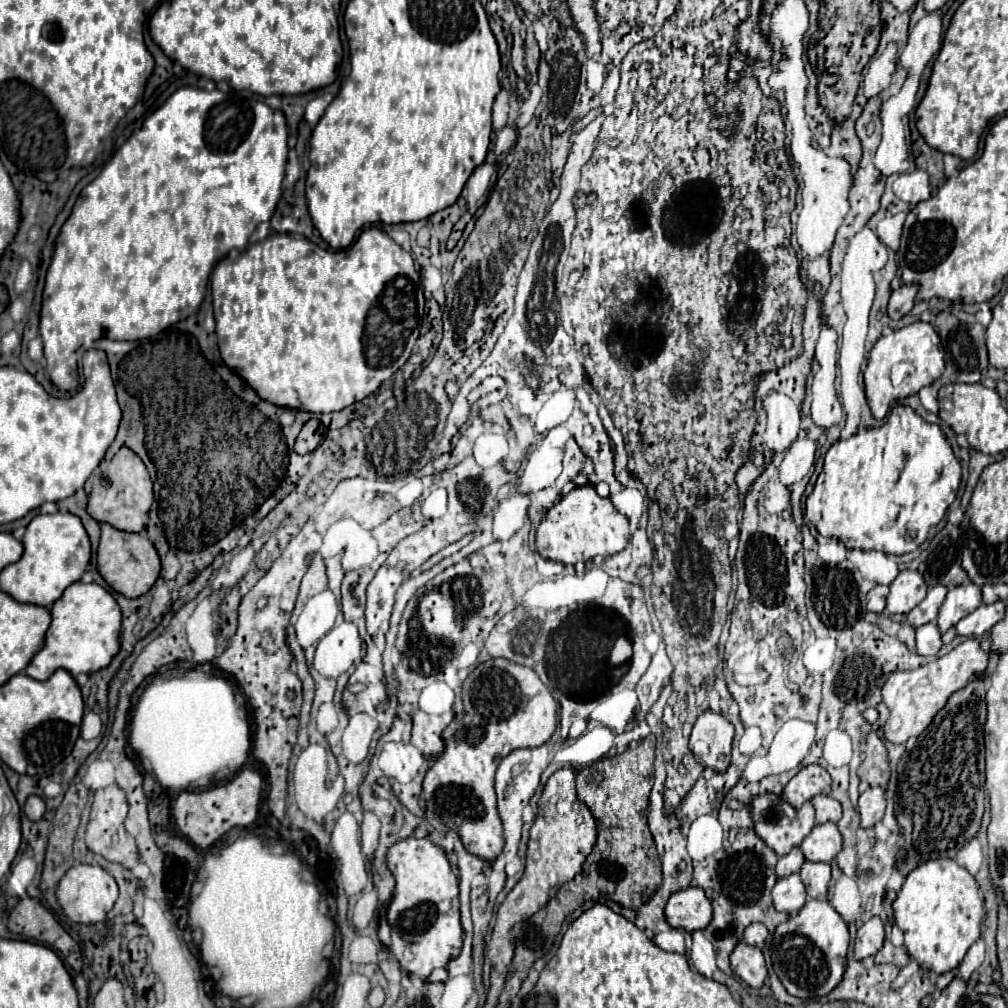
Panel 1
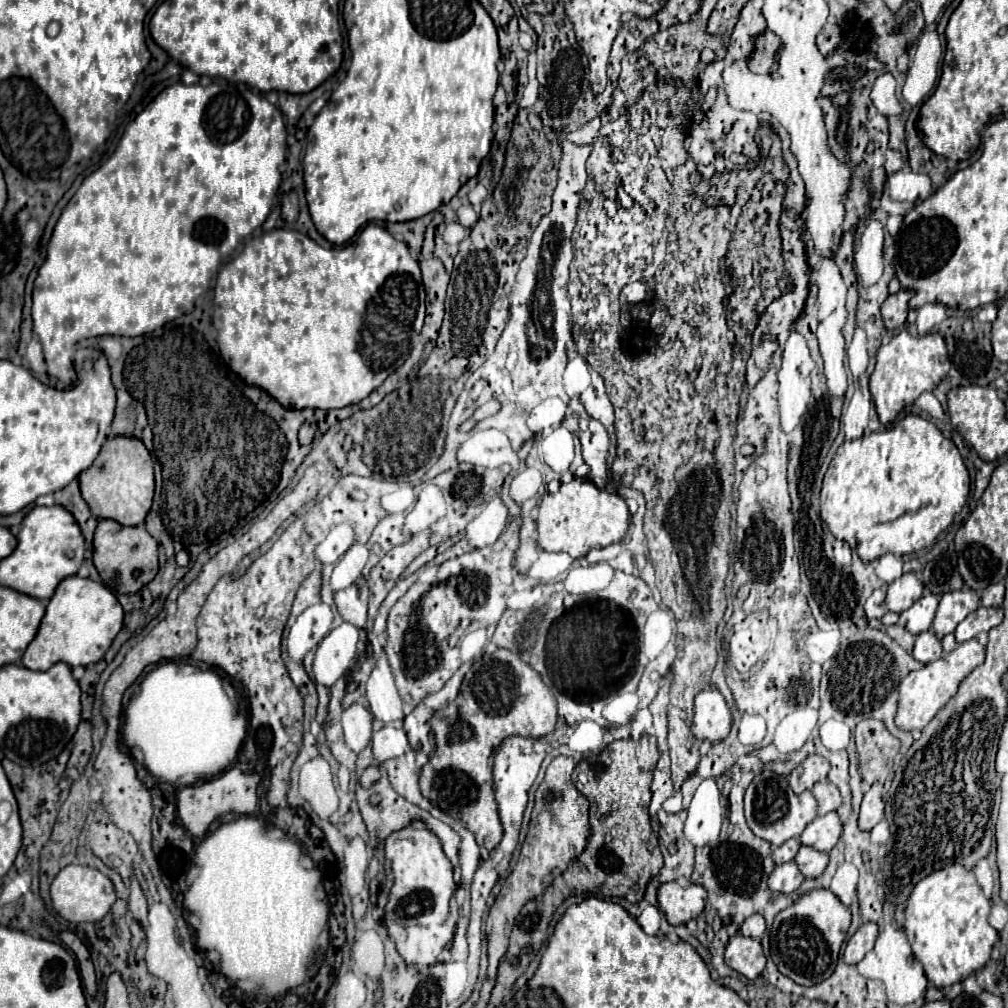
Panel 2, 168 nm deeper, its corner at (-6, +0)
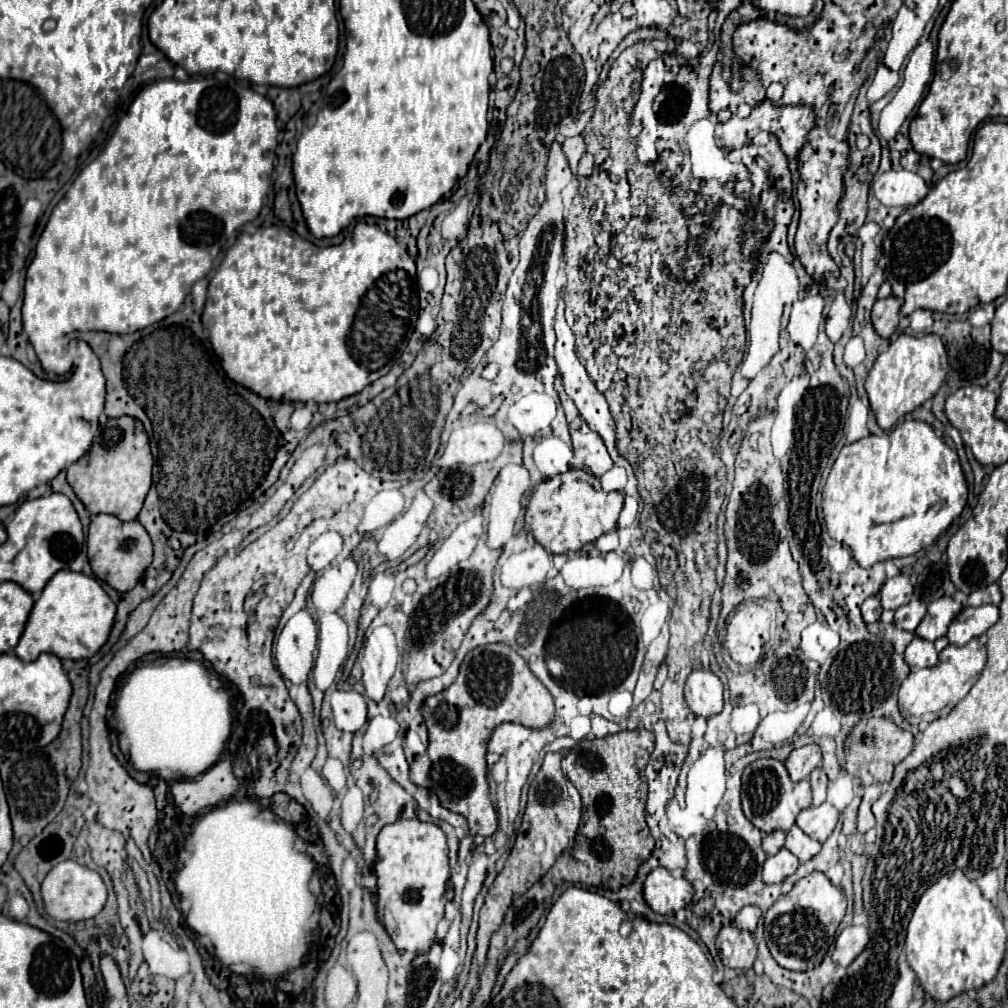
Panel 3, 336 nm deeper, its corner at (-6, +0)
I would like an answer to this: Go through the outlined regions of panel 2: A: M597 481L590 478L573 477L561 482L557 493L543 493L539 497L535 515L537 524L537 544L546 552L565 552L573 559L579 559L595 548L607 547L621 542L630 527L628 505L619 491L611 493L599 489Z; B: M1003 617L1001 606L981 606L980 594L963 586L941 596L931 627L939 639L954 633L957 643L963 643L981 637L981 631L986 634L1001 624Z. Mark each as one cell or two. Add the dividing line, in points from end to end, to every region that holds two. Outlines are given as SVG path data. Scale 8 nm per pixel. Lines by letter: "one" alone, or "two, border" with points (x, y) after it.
A: one
B: two, border (980, 606), (973, 610), (954, 629), (954, 632)

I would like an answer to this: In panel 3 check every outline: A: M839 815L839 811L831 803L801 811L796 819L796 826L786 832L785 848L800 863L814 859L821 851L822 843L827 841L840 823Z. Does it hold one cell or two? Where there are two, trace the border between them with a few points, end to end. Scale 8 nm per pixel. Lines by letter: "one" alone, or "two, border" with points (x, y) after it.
A: two, border (796, 826), (809, 835), (821, 844)

